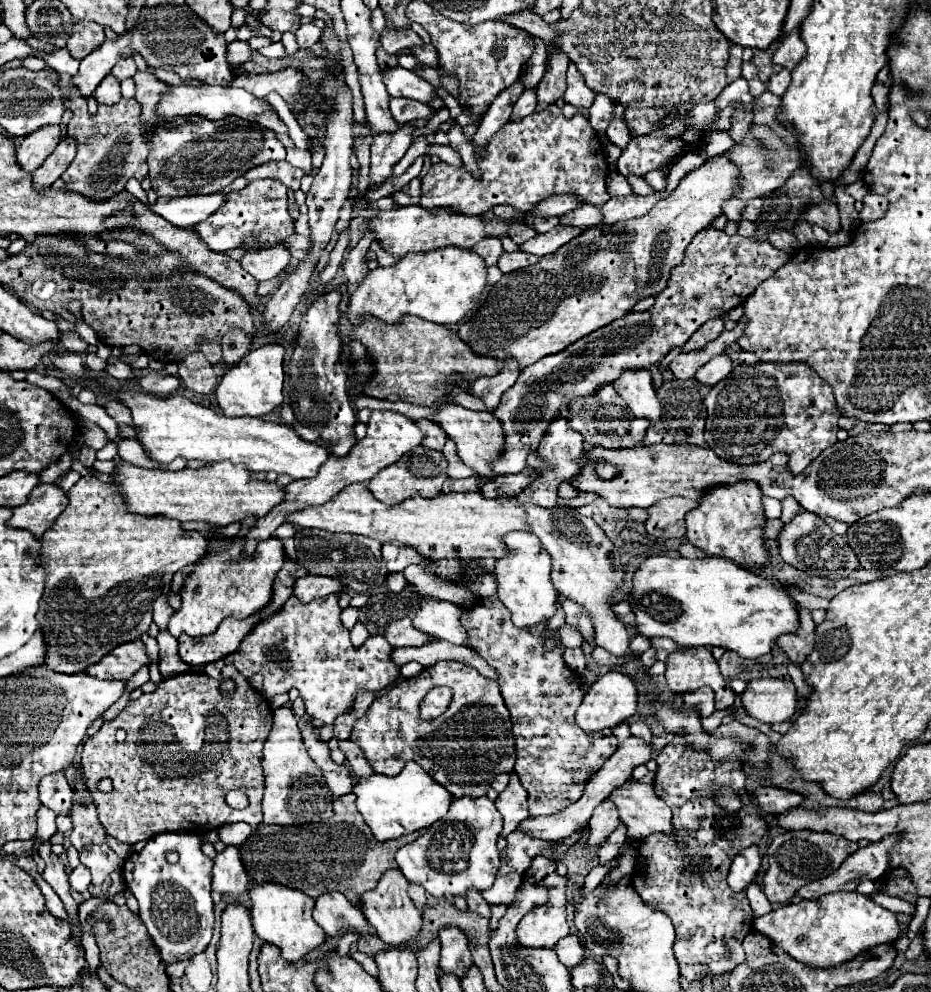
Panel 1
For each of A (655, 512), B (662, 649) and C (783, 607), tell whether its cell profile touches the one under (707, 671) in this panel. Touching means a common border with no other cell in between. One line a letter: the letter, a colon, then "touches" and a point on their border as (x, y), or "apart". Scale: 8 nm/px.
A: apart
B: touches (671, 652)
C: touches (696, 645)

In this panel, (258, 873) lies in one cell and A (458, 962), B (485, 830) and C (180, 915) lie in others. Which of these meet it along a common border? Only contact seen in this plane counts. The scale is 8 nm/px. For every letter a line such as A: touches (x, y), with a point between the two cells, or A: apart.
A: apart
B: touches (401, 848)
C: apart

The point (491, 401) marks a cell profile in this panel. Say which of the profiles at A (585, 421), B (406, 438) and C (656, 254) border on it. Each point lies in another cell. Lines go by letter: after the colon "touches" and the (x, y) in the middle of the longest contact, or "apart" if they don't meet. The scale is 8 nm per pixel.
A: apart
B: apart
C: touches (513, 359)

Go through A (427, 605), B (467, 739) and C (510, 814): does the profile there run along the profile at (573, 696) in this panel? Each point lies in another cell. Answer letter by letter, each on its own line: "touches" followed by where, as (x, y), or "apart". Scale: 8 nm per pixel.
A: touches (462, 626)
B: touches (510, 720)
C: touches (523, 789)

